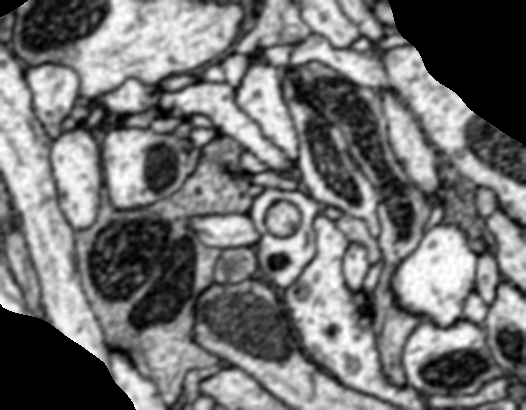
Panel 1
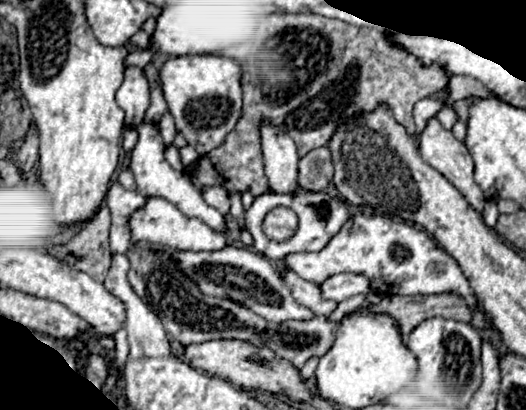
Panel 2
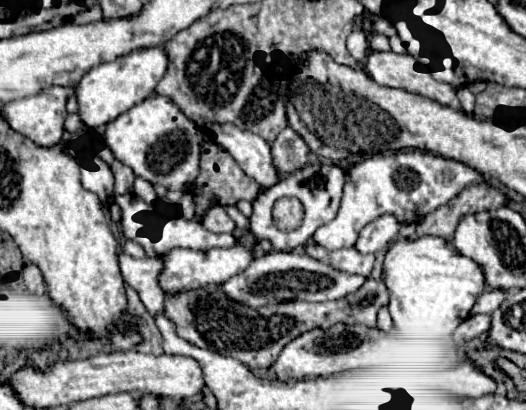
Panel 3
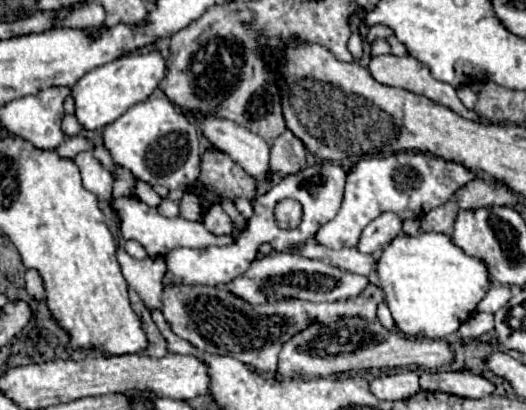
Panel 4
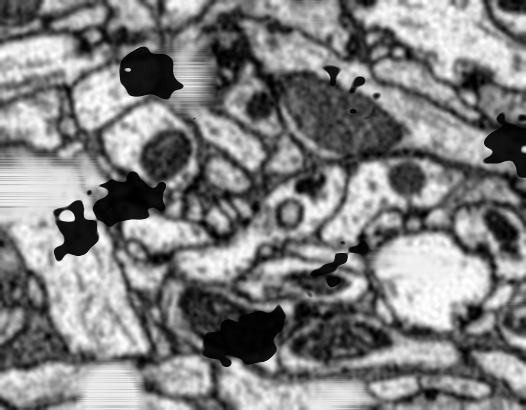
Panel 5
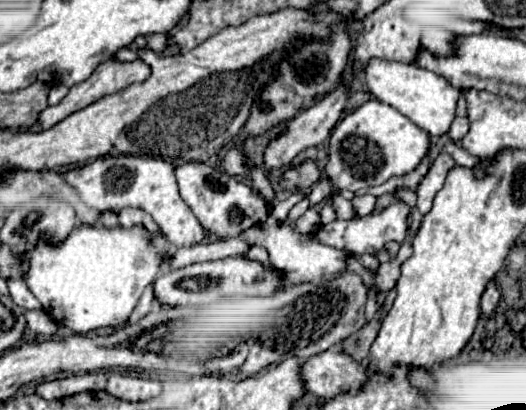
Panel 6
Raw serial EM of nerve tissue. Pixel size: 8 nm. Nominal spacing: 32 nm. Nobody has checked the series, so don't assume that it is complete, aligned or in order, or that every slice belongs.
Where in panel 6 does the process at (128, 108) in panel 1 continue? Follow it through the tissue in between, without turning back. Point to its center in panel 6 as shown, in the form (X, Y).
(434, 180)

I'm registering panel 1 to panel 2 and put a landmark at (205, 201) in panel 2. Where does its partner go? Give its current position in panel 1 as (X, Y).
(249, 149)

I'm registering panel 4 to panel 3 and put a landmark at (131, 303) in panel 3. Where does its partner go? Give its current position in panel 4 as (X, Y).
(131, 303)

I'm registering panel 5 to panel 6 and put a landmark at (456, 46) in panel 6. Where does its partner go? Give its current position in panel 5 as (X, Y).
(69, 46)

